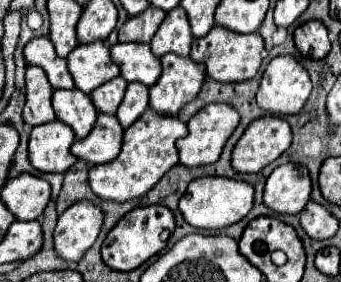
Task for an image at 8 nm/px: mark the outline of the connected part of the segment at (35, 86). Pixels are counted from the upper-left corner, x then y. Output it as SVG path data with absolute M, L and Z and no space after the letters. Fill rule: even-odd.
M29 65L25 71L25 83L27 83L27 101L23 107L23 121L29 125L51 123L51 119L55 119L55 113L51 107L53 89L43 69Z

